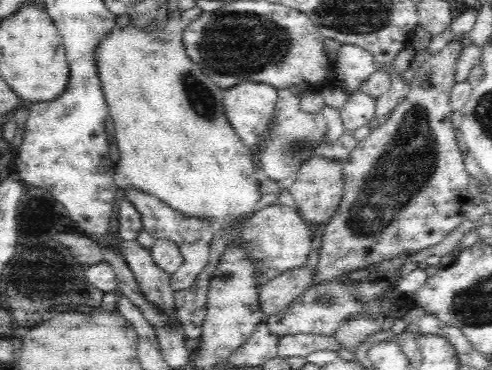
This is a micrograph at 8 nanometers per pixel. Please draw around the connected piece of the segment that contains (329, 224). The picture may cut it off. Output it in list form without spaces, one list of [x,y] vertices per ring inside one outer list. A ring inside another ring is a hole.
[[[463,34],[457,35],[456,40],[448,42],[439,52],[429,56],[419,67],[416,75],[412,78],[411,90],[405,100],[399,104],[398,108],[395,108],[388,116],[388,119],[380,124],[376,129],[373,129],[367,138],[358,142],[358,145],[352,150],[352,153],[347,160],[342,162],[343,165],[343,196],[337,212],[324,224],[323,226],[323,245],[320,247],[320,257],[316,264],[316,274],[314,276],[314,284],[319,282],[325,282],[325,280],[333,280],[346,276],[353,270],[359,270],[363,268],[369,268],[373,265],[382,263],[386,260],[405,258],[406,256],[417,254],[429,246],[435,246],[440,244],[446,236],[453,232],[457,226],[459,226],[465,219],[467,208],[470,203],[470,198],[474,195],[472,191],[472,184],[474,184],[473,178],[467,175],[465,171],[465,165],[463,164],[463,154],[457,145],[455,139],[455,127],[451,123],[450,108],[450,93],[453,86],[456,84],[454,79],[456,73],[456,64],[461,51],[465,48],[463,41]]]

